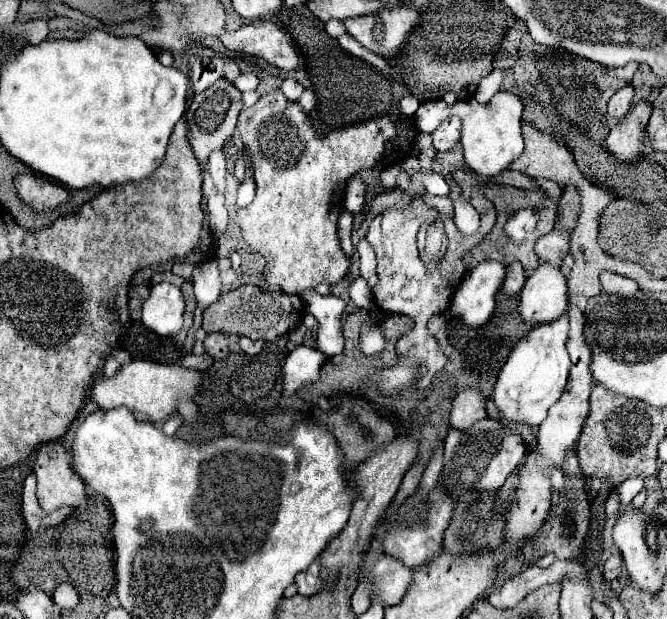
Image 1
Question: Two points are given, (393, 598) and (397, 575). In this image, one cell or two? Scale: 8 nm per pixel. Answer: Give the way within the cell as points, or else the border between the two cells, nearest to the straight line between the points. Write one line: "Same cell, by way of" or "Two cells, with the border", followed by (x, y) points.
Same cell, by way of (395, 587)

